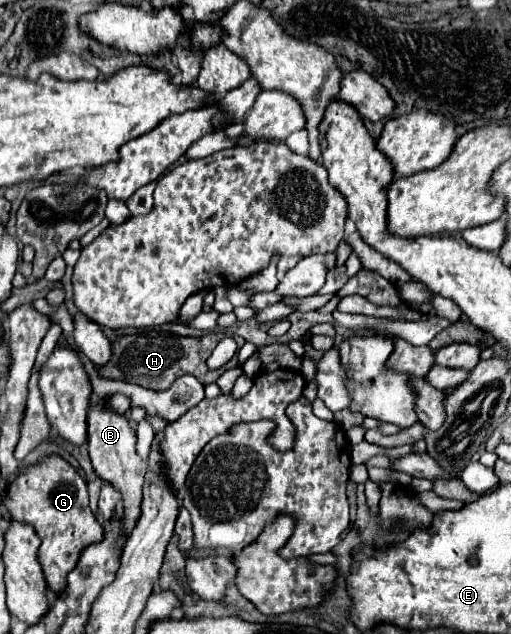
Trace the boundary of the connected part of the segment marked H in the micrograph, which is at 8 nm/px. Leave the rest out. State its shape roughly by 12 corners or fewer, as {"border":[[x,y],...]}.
{"border":[[144,330],[112,342],[104,378],[168,390],[192,374],[224,372],[206,360],[224,334],[184,338]]}

